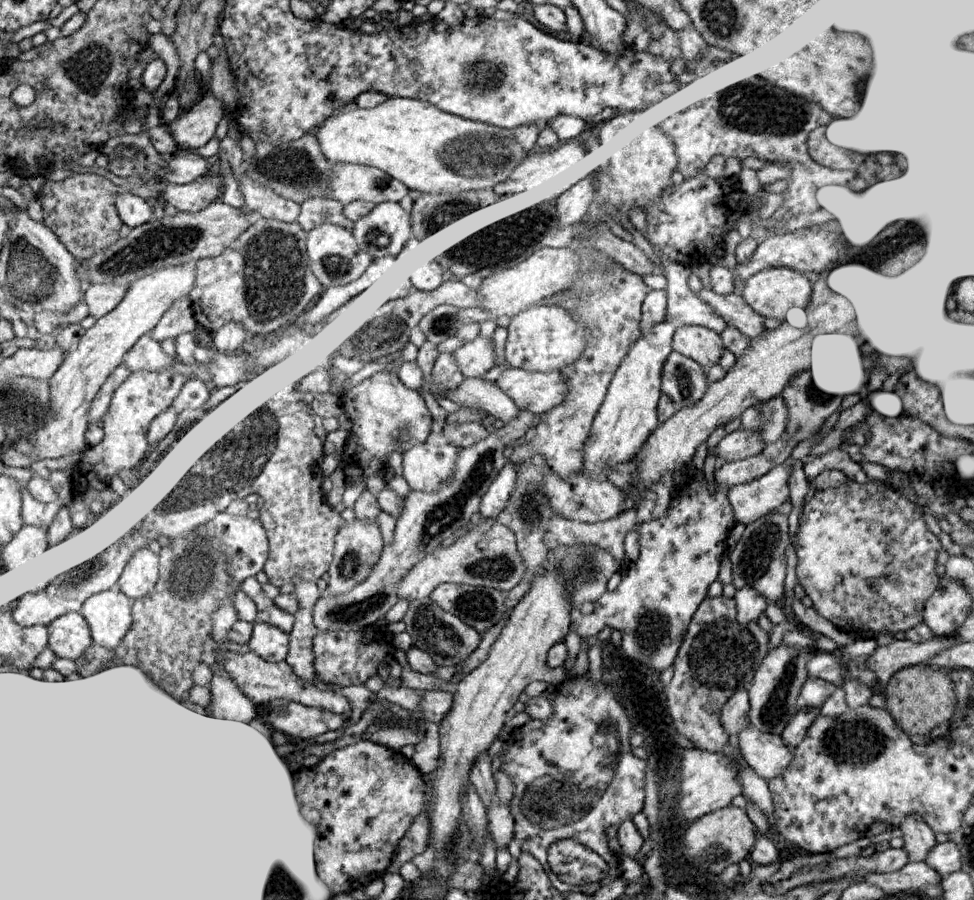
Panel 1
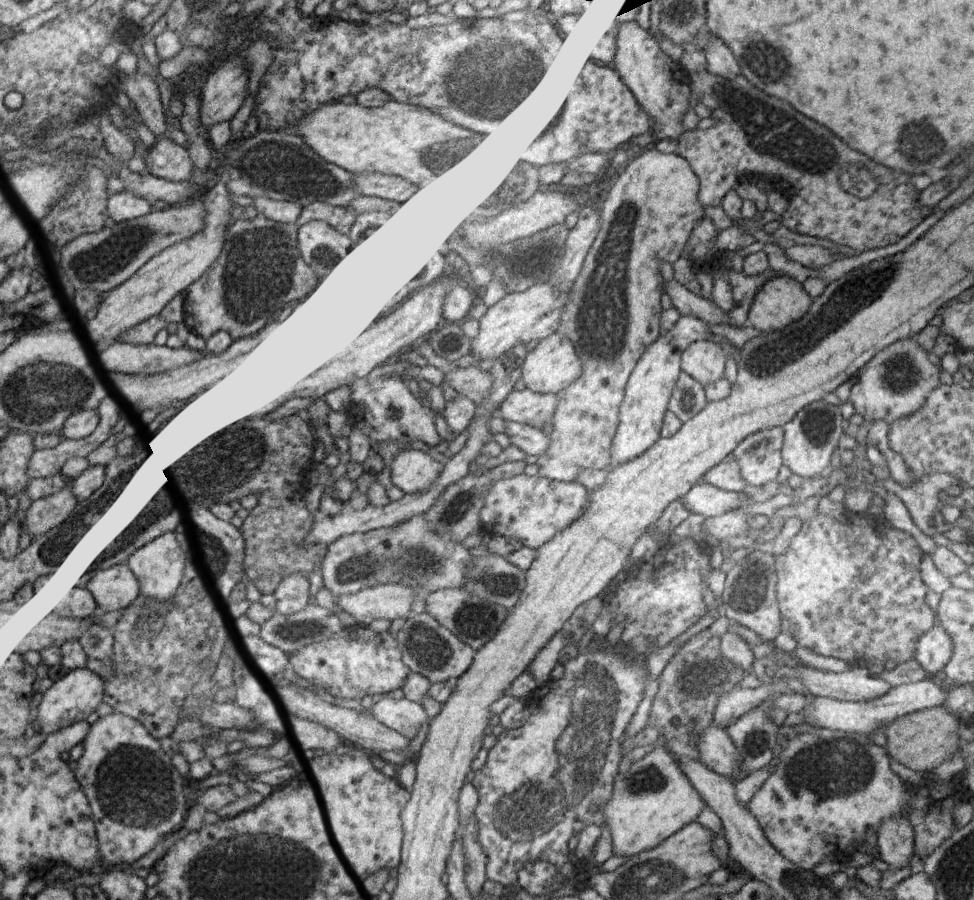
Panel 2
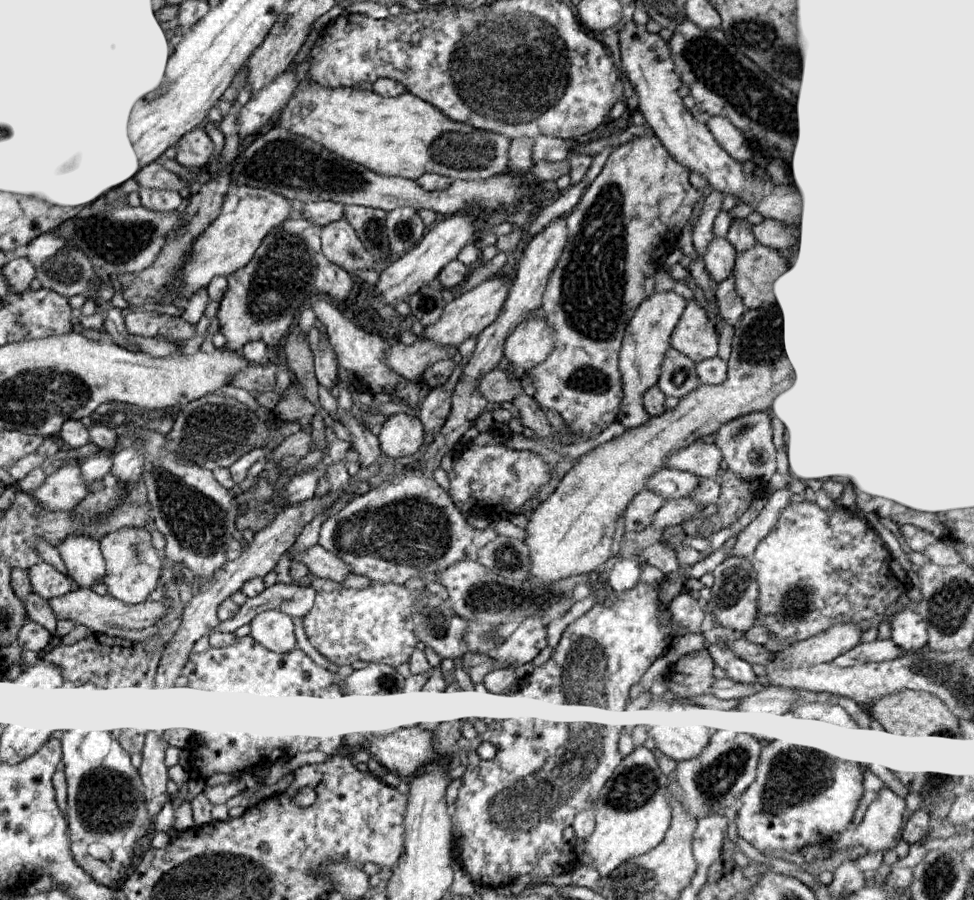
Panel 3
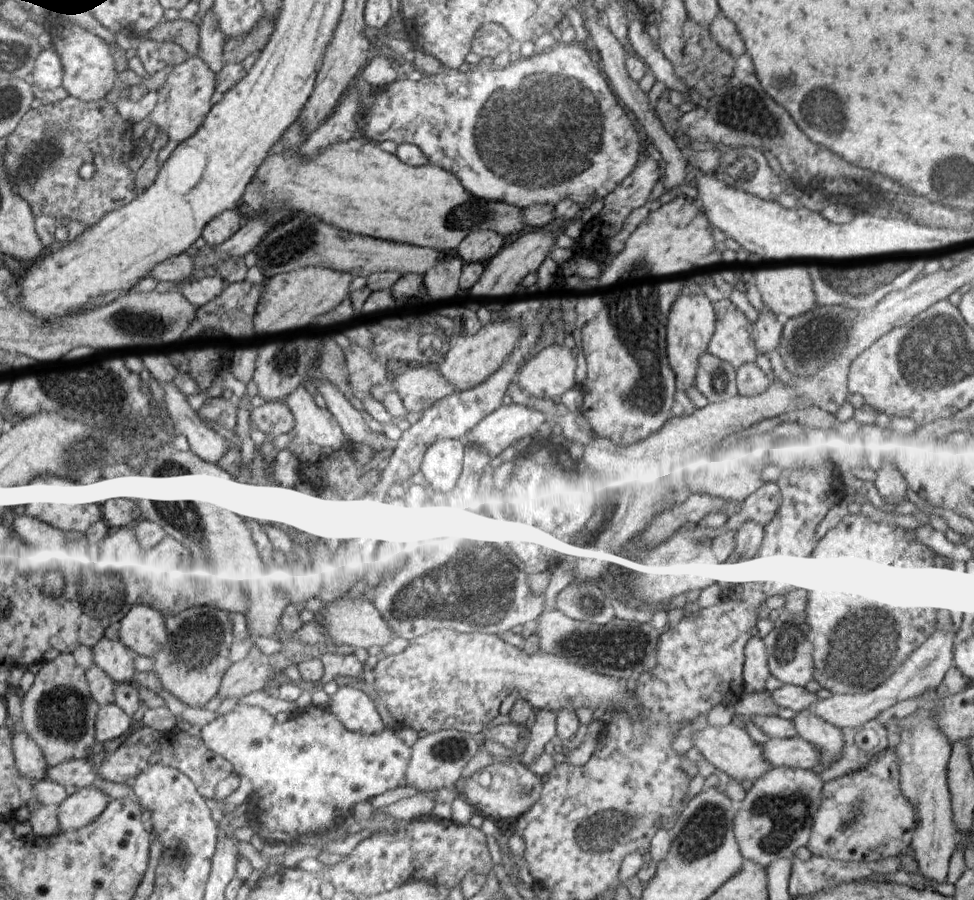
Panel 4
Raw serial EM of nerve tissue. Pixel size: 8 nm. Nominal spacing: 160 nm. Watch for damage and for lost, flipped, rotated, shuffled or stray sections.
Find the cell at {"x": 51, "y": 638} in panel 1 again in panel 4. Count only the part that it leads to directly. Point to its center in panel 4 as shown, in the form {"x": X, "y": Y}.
{"x": 112, "y": 656}

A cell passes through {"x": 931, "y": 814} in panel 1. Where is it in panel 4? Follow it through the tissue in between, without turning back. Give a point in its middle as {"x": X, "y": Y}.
{"x": 865, "y": 818}

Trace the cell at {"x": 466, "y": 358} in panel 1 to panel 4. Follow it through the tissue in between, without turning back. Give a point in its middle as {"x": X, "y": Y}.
{"x": 420, "y": 387}

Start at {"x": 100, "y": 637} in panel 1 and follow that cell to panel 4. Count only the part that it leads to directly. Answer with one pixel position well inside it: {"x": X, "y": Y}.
{"x": 144, "y": 631}

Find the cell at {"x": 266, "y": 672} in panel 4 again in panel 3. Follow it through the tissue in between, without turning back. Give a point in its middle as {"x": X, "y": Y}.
{"x": 98, "y": 613}

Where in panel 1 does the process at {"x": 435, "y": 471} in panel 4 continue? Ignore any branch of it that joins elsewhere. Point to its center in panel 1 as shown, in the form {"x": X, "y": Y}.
{"x": 427, "y": 467}

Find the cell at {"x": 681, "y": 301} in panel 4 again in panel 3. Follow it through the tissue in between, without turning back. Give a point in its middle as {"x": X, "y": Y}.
{"x": 649, "y": 335}

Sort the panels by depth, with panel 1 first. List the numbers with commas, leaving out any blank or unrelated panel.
1, 2, 3, 4

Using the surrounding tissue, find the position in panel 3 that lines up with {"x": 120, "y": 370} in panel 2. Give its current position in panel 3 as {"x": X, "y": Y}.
{"x": 150, "y": 354}

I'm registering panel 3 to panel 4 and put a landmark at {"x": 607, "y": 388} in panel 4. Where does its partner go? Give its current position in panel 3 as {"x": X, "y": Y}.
{"x": 565, "y": 371}

